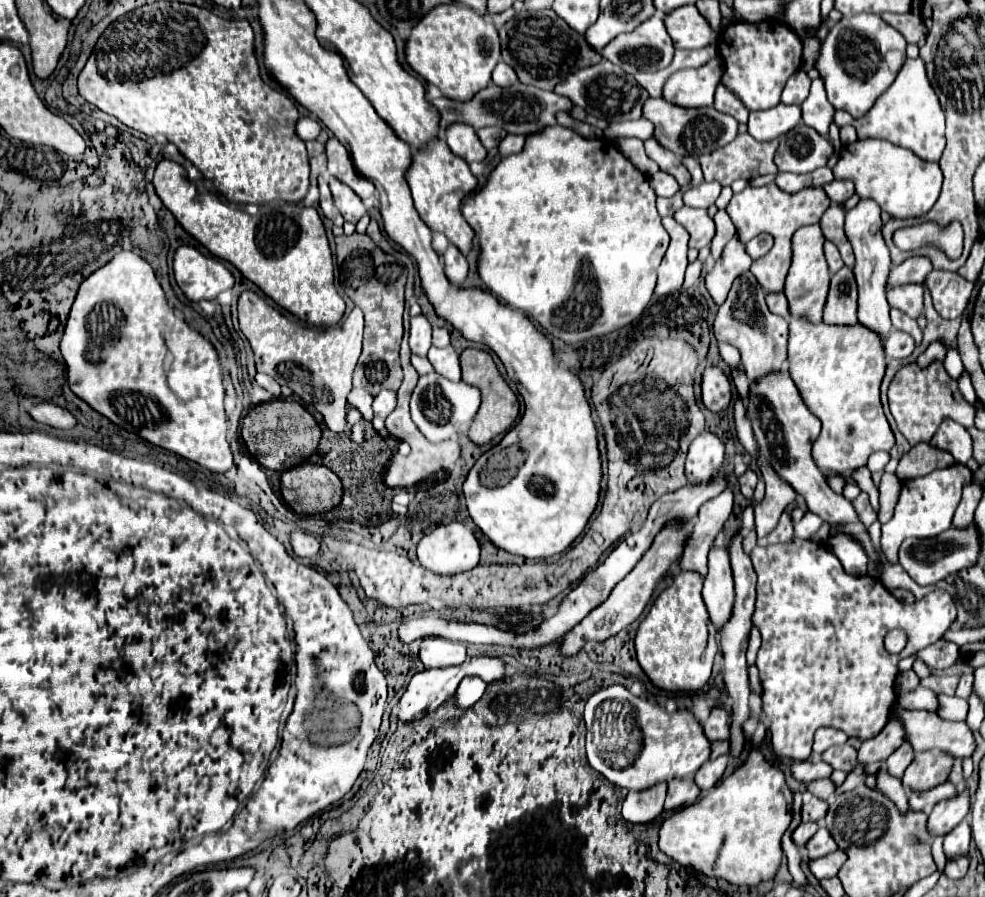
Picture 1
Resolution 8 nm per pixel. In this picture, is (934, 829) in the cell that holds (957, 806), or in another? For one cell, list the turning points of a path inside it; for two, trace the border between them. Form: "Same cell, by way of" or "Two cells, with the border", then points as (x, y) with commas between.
Same cell, by way of (944, 816)

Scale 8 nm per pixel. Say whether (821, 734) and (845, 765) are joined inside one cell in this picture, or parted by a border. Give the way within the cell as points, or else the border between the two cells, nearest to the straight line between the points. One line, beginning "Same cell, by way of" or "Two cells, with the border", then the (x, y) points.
Two cells, with the border (822, 756), (830, 747), (843, 745), (845, 742), (847, 742)

